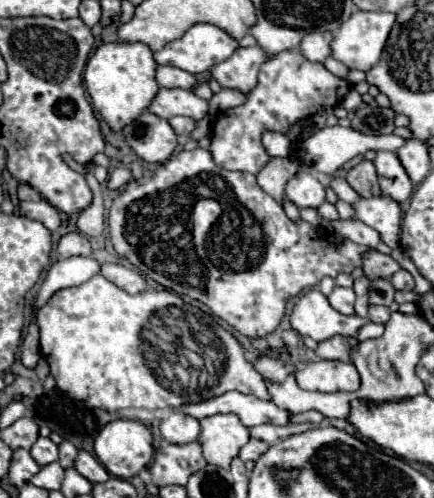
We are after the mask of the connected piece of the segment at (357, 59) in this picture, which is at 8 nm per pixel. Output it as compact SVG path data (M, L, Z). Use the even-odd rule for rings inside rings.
M356 11L344 25L340 25L336 37L330 43L332 57L340 63L344 63L348 69L360 69L368 71L376 61L380 59L380 53L384 49L384 41L388 39L388 33L392 25L396 23L394 13L372 13L372 11Z

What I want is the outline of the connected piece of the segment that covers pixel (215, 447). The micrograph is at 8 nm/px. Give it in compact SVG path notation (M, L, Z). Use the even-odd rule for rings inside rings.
M236 415L204 417L200 419L200 429L198 443L204 451L204 459L224 469L228 469L240 447L244 447L250 439L248 427L242 425Z

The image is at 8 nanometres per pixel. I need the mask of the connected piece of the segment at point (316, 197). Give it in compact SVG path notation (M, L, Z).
M296 173L288 183L286 183L286 191L284 191L286 199L292 201L296 207L304 209L304 207L320 207L324 203L324 187L322 183L310 175L310 173Z

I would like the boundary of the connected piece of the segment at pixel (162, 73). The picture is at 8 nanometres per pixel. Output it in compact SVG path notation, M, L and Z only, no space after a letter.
M158 65L156 67L156 83L160 87L180 87L180 89L194 89L196 77L192 73L184 73L172 65Z

